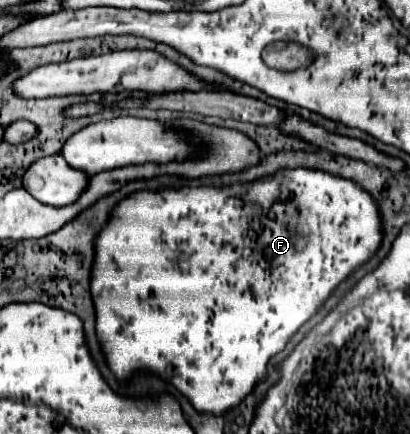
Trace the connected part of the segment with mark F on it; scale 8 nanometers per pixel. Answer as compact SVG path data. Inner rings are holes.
M310 169L286 171L286 175L280 171L272 177L249 184L247 193L240 193L234 189L214 189L214 187L166 189L160 193L138 191L120 201L112 215L114 217L106 223L102 235L96 237L96 259L92 267L92 299L96 307L96 329L108 359L108 367L120 381L126 381L138 369L172 375L170 383L182 395L186 395L198 411L210 411L214 415L222 415L224 411L228 411L228 407L238 405L244 399L244 395L248 395L254 389L256 381L266 377L268 359L284 349L284 345L287 345L300 326L317 313L323 302L334 291L334 287L340 281L344 281L354 271L354 267L364 263L376 251L382 239L378 205L364 189L360 189L356 183L350 183L348 179Z

